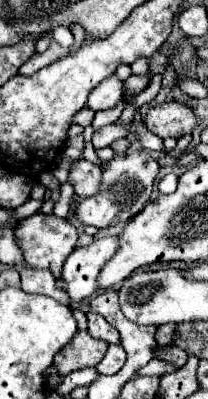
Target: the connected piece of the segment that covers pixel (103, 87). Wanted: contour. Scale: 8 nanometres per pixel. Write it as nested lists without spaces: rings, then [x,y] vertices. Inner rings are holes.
[[[113,76],[109,80],[103,80],[91,94],[89,94],[89,102],[87,106],[93,112],[101,112],[101,110],[111,110],[115,108],[123,98],[123,82]]]

